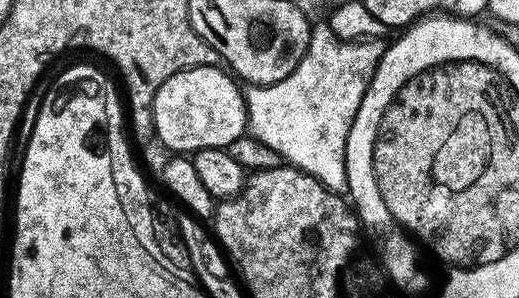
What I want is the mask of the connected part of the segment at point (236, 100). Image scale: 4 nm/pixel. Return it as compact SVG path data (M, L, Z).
M216 65L181 69L172 79L168 79L156 91L152 114L152 133L162 140L162 145L174 155L192 155L201 149L226 149L232 139L240 139L248 129L246 98L243 90L238 90L239 82L225 68Z

